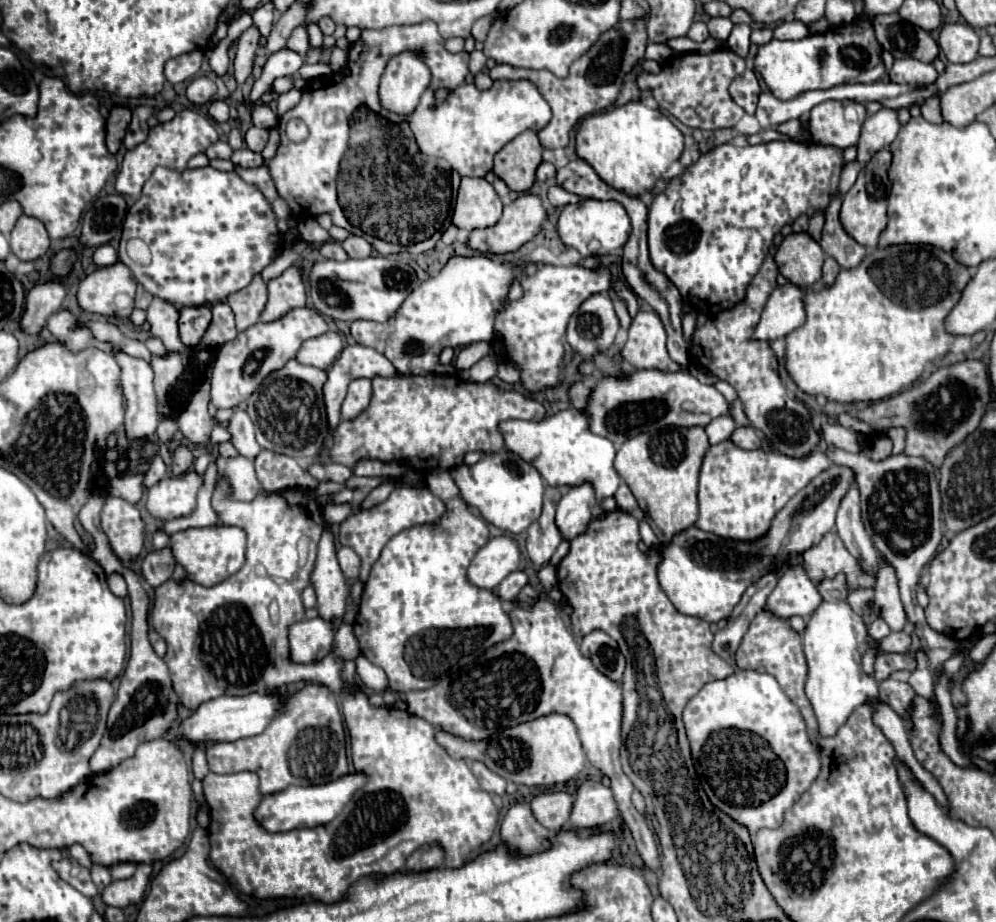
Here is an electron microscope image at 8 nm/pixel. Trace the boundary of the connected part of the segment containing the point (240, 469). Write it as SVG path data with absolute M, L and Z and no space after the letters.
M243 455L231 459L217 457L215 463L217 463L217 479L219 477L227 479L231 487L231 495L229 495L231 499L253 501L263 491L251 459L245 459Z

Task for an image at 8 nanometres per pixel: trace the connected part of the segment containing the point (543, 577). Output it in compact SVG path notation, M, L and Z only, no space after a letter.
M550 563L543 566L542 569L538 572L538 579L541 585L547 591L558 586L556 567Z

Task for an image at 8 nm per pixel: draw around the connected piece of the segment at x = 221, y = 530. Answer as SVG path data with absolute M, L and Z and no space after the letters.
M203 527L203 529L187 529L171 535L171 549L175 555L175 561L185 567L187 577L199 585L211 587L233 573L237 573L245 561L245 531L241 527Z

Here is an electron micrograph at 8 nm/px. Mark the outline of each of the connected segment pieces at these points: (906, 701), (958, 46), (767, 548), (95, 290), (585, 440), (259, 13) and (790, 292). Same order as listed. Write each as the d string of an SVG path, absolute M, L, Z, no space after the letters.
M897 671L892 673L885 681L881 681L879 701L887 703L905 723L907 729L913 727L911 713L913 713L913 699L915 691L908 683L908 672Z
M947 23L939 33L939 47L947 61L951 63L969 63L977 57L979 37L969 25Z
M831 465L803 491L789 499L781 511L777 511L765 535L751 541L723 539L697 527L679 533L667 547L663 547L663 561L659 565L661 589L683 615L699 617L707 623L729 619L733 607L741 601L741 595L747 591L747 587L761 579L761 575L773 571L773 567L777 567L785 555L793 555L793 559L803 555L835 527L839 501L851 483L853 473L849 469Z
M123 263L101 267L81 279L77 303L89 313L127 319L133 311L135 279Z
M571 407L541 421L507 419L499 423L499 431L503 435L505 447L515 455L519 455L523 461L531 463L549 485L561 487L561 485L581 485L583 481L589 481L595 487L597 495L597 507L593 509L593 517L597 519L605 513L605 509L601 507L603 499L611 497L621 483L621 477L613 467L615 449L609 439L589 431L589 421L583 411Z
M265 3L265 5L259 5L253 13L253 19L255 19L255 25L259 27L259 31L261 31L261 35L263 37L267 37L269 35L269 31L271 31L271 23L273 23L273 5L271 3Z
M787 283L783 287L777 287L755 327L753 339L757 341L775 341L783 339L787 333L797 329L805 321L805 309L803 309L803 289Z

